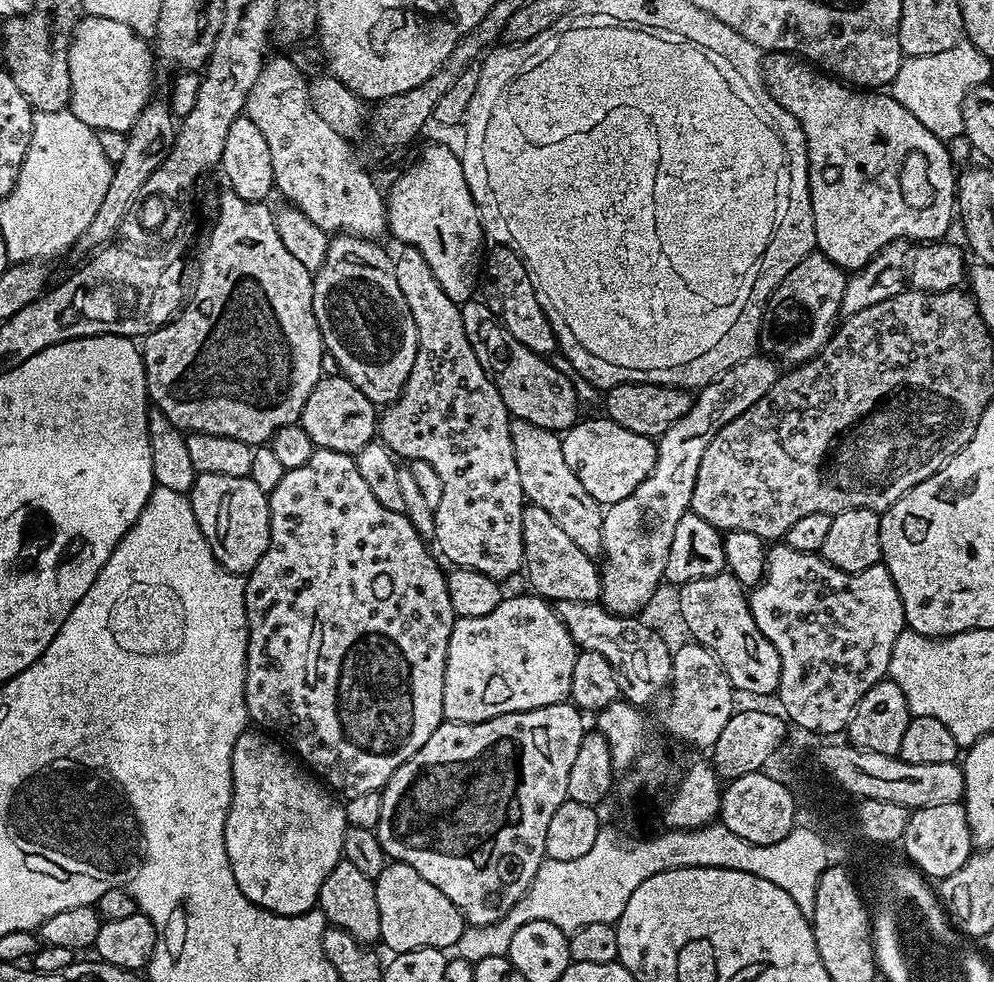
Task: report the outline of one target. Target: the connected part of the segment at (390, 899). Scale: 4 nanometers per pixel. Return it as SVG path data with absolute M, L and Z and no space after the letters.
M399 862L385 863L382 874L374 877L376 897L378 898L378 918L380 919L380 940L389 948L389 953L399 954L418 950L419 948L439 948L450 950L456 948L458 938L462 938L466 921L464 916L438 890L430 886L414 866Z

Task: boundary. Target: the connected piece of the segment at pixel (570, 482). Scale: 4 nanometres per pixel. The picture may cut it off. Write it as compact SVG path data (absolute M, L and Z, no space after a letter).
M513 419L510 423L510 442L514 444L514 462L518 462L518 478L522 478L522 490L528 504L537 504L558 522L558 527L566 533L574 546L587 556L596 558L603 553L602 522L605 509L590 494L586 494L586 486L574 478L574 470L570 470L566 462L566 454L562 454L561 437L542 426L534 426L534 422Z

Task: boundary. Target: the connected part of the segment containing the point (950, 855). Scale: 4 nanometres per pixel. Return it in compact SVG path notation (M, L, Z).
M963 803L943 804L917 808L911 813L904 827L902 847L909 864L939 882L958 870L973 854L972 831L964 813Z

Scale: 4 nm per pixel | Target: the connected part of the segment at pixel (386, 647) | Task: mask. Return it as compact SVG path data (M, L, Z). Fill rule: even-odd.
M325 448L313 450L302 466L287 469L282 482L278 482L278 486L268 493L268 509L270 546L266 546L266 554L262 554L258 566L247 573L244 582L248 623L244 697L248 719L253 725L279 737L329 789L335 790L341 797L380 792L394 770L398 770L402 762L414 758L414 754L426 746L430 734L445 723L442 690L446 654L452 628L458 619L450 602L445 569L436 565L437 557L428 553L429 545L420 537L418 530L414 530L408 517L403 512L386 510L386 506L370 494L362 474L358 474L355 459L349 453Z

